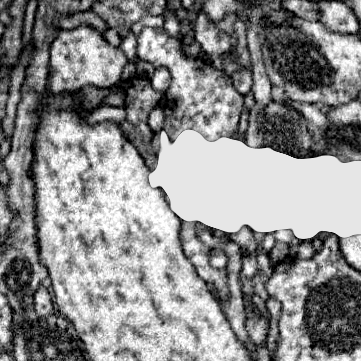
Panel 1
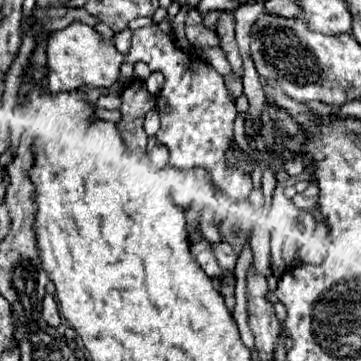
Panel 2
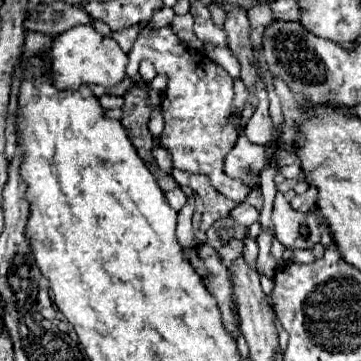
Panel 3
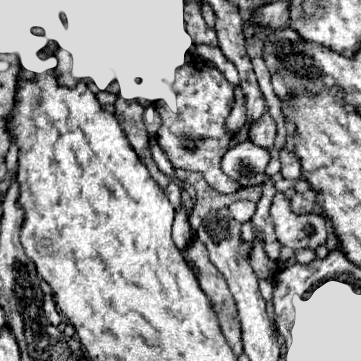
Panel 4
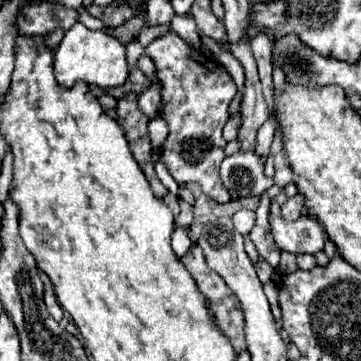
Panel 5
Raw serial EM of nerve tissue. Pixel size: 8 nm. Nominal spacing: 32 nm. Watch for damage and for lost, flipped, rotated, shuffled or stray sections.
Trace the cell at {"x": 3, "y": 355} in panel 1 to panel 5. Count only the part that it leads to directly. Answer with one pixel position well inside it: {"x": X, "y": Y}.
{"x": 6, "y": 339}

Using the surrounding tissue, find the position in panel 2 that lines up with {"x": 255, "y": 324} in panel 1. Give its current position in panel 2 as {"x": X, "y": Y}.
{"x": 261, "y": 324}

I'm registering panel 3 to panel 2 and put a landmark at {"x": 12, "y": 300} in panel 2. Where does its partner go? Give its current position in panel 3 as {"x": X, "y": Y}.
{"x": 6, "y": 293}

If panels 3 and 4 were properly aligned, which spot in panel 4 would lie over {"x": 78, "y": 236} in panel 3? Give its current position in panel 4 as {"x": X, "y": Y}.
{"x": 79, "y": 239}

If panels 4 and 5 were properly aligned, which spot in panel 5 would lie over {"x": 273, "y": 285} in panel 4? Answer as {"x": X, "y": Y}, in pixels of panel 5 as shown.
{"x": 277, "y": 287}

